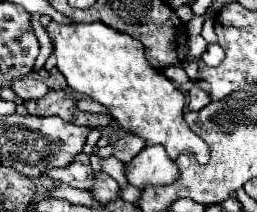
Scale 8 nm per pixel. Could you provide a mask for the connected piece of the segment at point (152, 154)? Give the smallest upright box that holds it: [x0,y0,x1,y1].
[124,145,178,189]

